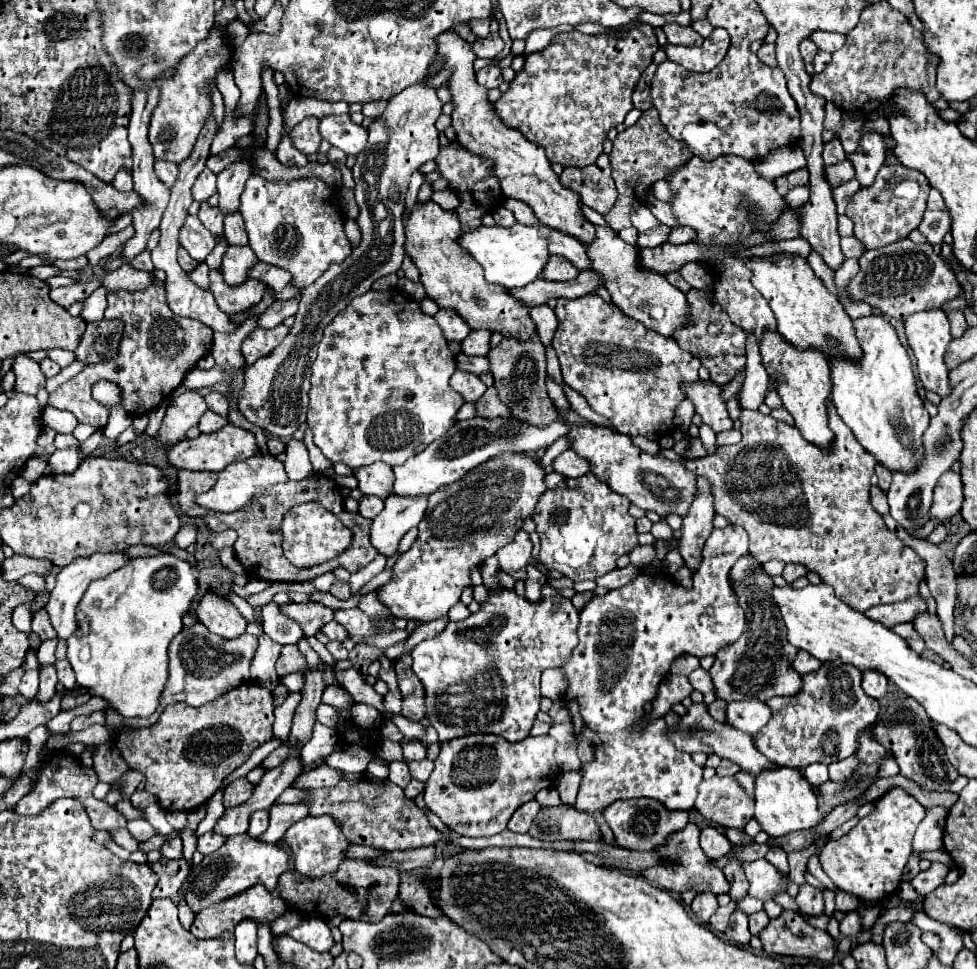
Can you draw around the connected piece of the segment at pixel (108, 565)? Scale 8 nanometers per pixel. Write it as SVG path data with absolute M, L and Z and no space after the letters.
M97 552L89 558L75 558L69 566L61 568L61 572L57 574L57 586L51 590L51 598L47 604L47 614L51 618L51 626L57 630L59 638L69 638L75 630L77 630L77 620L75 620L75 608L81 600L81 596L85 594L87 586L93 580L105 578L107 574L111 574L113 570L119 570L119 566L123 566L125 562L129 562L129 556L125 552Z

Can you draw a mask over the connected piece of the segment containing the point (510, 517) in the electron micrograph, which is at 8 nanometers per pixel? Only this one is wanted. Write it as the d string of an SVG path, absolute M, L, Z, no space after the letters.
M497 454L497 458L489 458L489 462L473 468L461 480L453 482L453 486L441 486L441 490L429 496L429 506L419 524L415 544L407 552L399 554L391 580L377 590L379 602L387 606L395 618L431 622L447 616L449 608L459 602L461 592L471 586L471 572L501 546L513 540L523 522L531 518L535 504L545 490L545 468L539 458L527 454Z

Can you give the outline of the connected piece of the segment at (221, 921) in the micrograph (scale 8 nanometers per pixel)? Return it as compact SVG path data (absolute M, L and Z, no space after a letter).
M251 886L249 890L237 894L237 896L229 898L229 900L225 900L221 904L209 906L203 912L199 912L195 916L193 926L191 926L191 934L197 936L197 938L219 938L225 932L233 932L237 922L241 922L245 918L249 918L249 920L253 920L257 924L263 924L263 922L271 924L275 918L283 916L285 910L287 910L287 906L277 894L271 894L269 890L265 890L265 886Z

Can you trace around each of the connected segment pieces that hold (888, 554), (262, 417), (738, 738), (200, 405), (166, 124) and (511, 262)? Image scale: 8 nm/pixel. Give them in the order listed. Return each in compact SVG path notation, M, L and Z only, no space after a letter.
M829 406L829 426L835 432L835 442L831 444L831 450L825 452L815 444L809 444L795 426L777 422L773 416L763 416L761 412L743 410L743 438L739 444L721 446L715 454L699 460L686 460L683 465L713 484L715 512L749 532L751 554L757 562L783 560L785 564L803 564L825 584L833 586L837 598L857 612L917 596L919 582L925 578L925 560L889 532L881 514L877 514L869 502L869 480L877 466L875 458L863 450L853 432L841 422L835 406Z
M435 58L429 62L425 78L395 94L385 112L369 124L367 154L357 154L357 162L353 166L355 200L361 210L357 218L363 234L361 244L343 264L329 266L321 278L301 290L295 324L287 338L269 356L245 368L245 386L239 392L239 410L249 422L277 438L291 438L305 422L309 406L309 366L317 356L317 344L321 342L325 326L341 310L345 310L353 298L369 292L377 278L401 268L405 258L405 228L401 214L405 210L409 178L413 170L429 160L435 160L439 152L439 132L435 128L435 120L441 116L443 102L437 98L437 88L427 86L427 80L441 72L441 68L443 60Z
M691 704L687 708L687 714L683 714L677 722L677 726L667 726L667 734L669 740L673 740L673 744L677 746L677 750L681 752L705 752L705 754L717 754L719 758L731 760L735 764L739 764L739 768L743 772L749 772L753 778L757 778L757 774L761 774L761 770L773 770L773 762L769 762L761 752L755 750L753 746L753 736L745 734L741 730L735 730L731 726L725 726L717 720L713 720L707 712L705 704Z
M185 392L177 398L173 398L171 406L167 408L167 414L163 418L159 440L161 444L177 444L185 438L185 432L191 426L197 426L199 418L205 414L207 404L201 394L197 392Z
M209 32L209 38L203 38L189 54L175 66L175 74L161 82L161 98L157 110L153 110L149 140L155 152L155 158L163 158L175 164L181 164L203 128L203 122L213 114L211 88L217 86L217 74L229 66L233 56L233 46L225 32Z
M515 222L511 228L479 226L473 232L465 232L459 238L459 244L483 266L487 282L497 282L505 288L521 288L537 280L551 256L547 248L549 242L539 234L539 226L523 226L519 222Z

